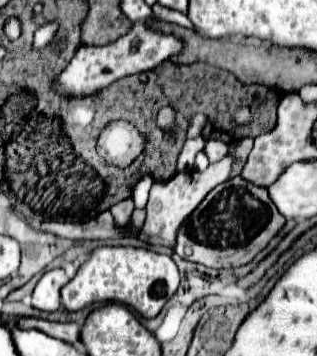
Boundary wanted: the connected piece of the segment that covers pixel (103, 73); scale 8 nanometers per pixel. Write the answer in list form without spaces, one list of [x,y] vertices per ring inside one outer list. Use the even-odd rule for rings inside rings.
[[[136,22],[134,28],[120,36],[118,40],[104,44],[104,46],[80,46],[68,64],[68,68],[58,76],[56,80],[56,90],[66,92],[70,96],[88,96],[98,92],[104,86],[110,86],[112,82],[132,76],[138,72],[148,72],[154,70],[158,64],[168,60],[172,54],[178,54],[182,50],[182,42],[170,34],[160,34],[150,30],[144,22]]]

